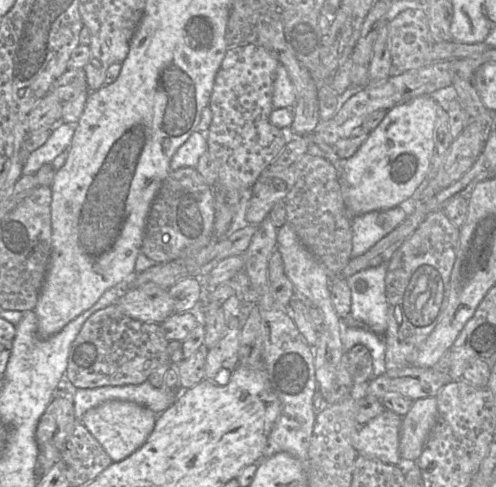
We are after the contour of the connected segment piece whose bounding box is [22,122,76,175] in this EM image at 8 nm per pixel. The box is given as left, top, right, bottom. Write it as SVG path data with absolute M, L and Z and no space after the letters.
M59 122L52 129L47 141L41 147L28 154L23 163L22 175L36 174L40 167L52 163L62 152L67 151L75 128L76 124Z

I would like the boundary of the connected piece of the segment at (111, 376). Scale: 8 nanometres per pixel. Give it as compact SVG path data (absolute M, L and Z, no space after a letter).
M112 304L84 322L69 351L66 382L75 388L141 384L157 367L169 362L167 345L160 324L136 320Z

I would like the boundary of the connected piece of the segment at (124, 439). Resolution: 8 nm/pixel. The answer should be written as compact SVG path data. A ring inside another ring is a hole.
M112 400L89 409L81 421L101 444L113 462L119 462L139 449L154 429L157 414L134 402Z

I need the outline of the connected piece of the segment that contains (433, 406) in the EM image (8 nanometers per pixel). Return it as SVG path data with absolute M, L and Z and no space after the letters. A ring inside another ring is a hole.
M434 396L412 401L410 410L402 418L400 430L399 452L403 466L419 459L436 418L437 402Z

